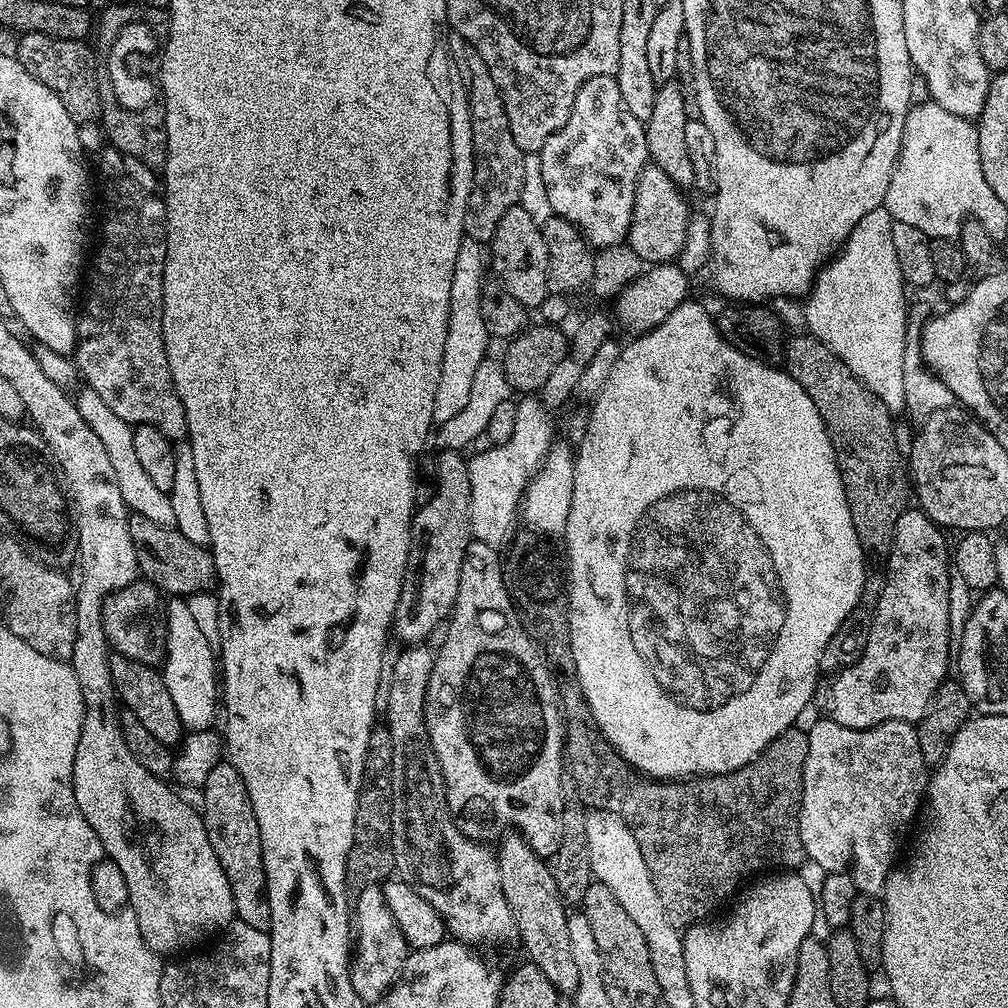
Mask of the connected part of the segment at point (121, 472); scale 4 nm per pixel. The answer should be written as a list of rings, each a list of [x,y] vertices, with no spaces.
[[[81,387],[75,393],[74,399],[78,414],[82,414],[82,422],[86,422],[90,426],[90,430],[94,430],[94,434],[98,434],[98,438],[102,438],[102,446],[106,446],[106,454],[110,454],[110,462],[118,474],[118,490],[122,490],[122,498],[126,502],[129,513],[142,518],[150,518],[150,522],[158,522],[158,526],[173,527],[172,497],[169,493],[158,490],[158,486],[154,486],[154,482],[150,482],[146,470],[142,470],[140,459],[134,450],[133,425],[118,418],[118,414],[114,414],[114,410],[110,410],[110,406],[106,406],[106,402],[102,402],[102,397],[92,388]]]

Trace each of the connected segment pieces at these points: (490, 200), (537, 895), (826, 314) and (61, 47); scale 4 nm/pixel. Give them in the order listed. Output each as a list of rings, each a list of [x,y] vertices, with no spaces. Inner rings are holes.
[[[458,35],[451,37],[450,47],[452,59],[457,65],[462,66],[466,73],[468,109],[472,119],[470,135],[476,167],[470,202],[466,206],[464,234],[465,237],[474,239],[484,246],[494,238],[494,230],[498,222],[502,222],[502,214],[506,214],[506,210],[519,205],[526,153],[520,149],[518,142],[514,142],[514,134],[510,134],[510,118],[506,118],[506,106],[498,94],[498,86],[494,86],[494,78],[482,54],[478,54],[478,50],[470,46],[466,38]],[[466,71],[468,71],[468,76]]]
[[[508,834],[504,841],[498,847],[498,874],[502,878],[502,894],[506,894],[506,902],[512,911],[512,922],[515,931],[518,933],[518,940],[524,943],[524,948],[528,951],[527,959],[542,974],[546,974],[547,980],[554,986],[554,990],[560,993],[561,997],[570,998],[578,990],[578,969],[574,963],[574,957],[570,950],[570,937],[566,930],[569,909],[566,907],[566,901],[560,895],[558,886],[555,884],[554,874],[549,861],[543,856],[539,856],[533,848],[519,834]]]
[[[884,207],[870,210],[858,226],[848,235],[839,252],[819,269],[816,283],[812,285],[810,295],[803,301],[804,324],[809,333],[822,341],[862,382],[876,395],[889,412],[893,414],[905,411],[905,379],[903,378],[903,358],[906,347],[906,326],[910,300],[904,297],[906,285],[902,266],[898,266],[898,254],[894,251],[894,242],[890,230],[894,221]]]
[[[23,33],[14,49],[14,55],[20,65],[42,86],[58,94],[58,102],[66,106],[66,114],[78,122],[92,122],[100,114],[100,89],[102,81],[96,77],[96,56],[83,40],[50,38],[50,34]]]

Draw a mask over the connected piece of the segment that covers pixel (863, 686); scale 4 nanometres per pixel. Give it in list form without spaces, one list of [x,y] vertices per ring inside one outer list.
[[[919,507],[905,508],[898,518],[892,539],[893,553],[928,553],[918,557],[916,564],[912,564],[910,557],[904,556],[897,568],[889,570],[888,580],[893,585],[883,585],[880,601],[876,603],[876,611],[872,613],[872,628],[868,632],[868,641],[858,662],[819,681],[814,697],[815,703],[820,703],[820,708],[824,711],[821,713],[827,719],[838,722],[838,726],[866,730],[891,720],[901,720],[913,726],[919,725],[921,718],[932,705],[932,699],[940,685],[949,679],[948,664],[950,668],[950,657],[954,652],[954,646],[950,642],[950,544],[948,546],[944,541],[943,535],[945,536],[945,533],[940,525],[935,524]]]

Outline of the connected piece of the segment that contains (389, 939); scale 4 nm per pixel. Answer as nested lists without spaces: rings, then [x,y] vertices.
[[[381,885],[366,886],[362,894],[354,897],[354,959],[350,964],[354,994],[362,998],[365,1005],[372,1006],[387,997],[391,987],[400,978],[400,971],[408,957],[410,949],[406,938],[402,938],[402,930],[398,930],[398,922],[394,922],[394,914],[390,914],[388,900],[384,897]]]

